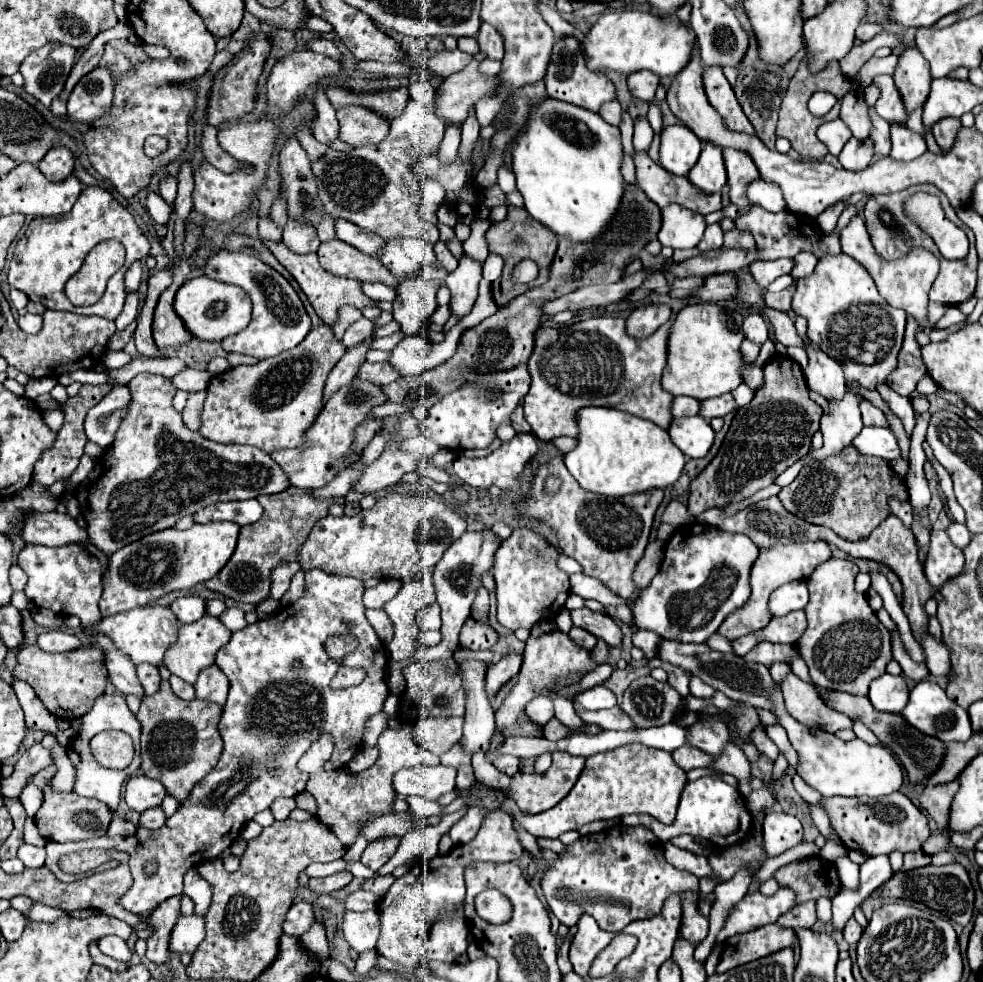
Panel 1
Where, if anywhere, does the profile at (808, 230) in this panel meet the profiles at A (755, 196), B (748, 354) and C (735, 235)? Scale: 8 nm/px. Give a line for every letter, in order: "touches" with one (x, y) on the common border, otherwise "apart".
A: touches (767, 209)
B: apart
C: touches (750, 235)

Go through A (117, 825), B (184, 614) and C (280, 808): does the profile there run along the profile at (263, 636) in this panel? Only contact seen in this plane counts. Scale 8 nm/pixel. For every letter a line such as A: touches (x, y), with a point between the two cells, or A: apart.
A: touches (121, 835)
B: apart
C: touches (281, 797)

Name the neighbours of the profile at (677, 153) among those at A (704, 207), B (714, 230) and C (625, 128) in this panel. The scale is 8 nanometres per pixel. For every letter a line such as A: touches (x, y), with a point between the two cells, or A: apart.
A: touches (670, 172)
B: apart
C: apart

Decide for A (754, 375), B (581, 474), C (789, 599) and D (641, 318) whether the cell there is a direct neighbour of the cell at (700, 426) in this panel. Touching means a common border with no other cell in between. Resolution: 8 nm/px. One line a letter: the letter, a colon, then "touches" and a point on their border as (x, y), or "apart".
A: apart
B: touches (675, 444)
C: apart
D: apart

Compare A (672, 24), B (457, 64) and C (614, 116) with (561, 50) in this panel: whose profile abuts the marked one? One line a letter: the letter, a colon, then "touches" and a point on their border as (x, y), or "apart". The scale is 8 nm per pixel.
A: touches (586, 60)
B: apart
C: touches (605, 102)

